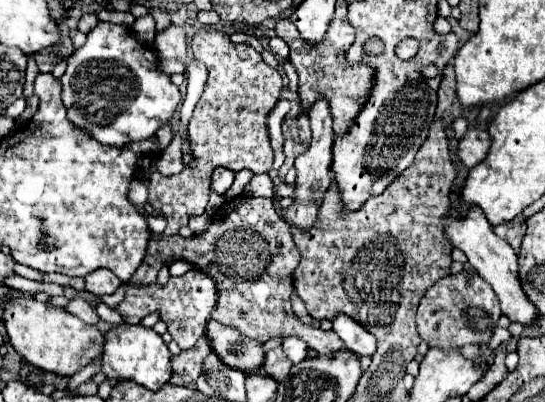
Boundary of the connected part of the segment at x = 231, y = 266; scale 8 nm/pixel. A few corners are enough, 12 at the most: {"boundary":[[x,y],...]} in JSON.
{"boundary":[[236,197],[188,239],[150,235],[132,281],[168,259],[216,279],[212,319],[258,343],[334,331],[292,313],[300,263],[272,199]]}

